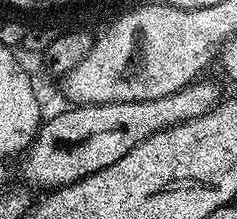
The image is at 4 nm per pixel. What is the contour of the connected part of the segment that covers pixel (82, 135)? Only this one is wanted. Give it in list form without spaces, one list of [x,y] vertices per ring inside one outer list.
[[[196,79],[181,91],[161,99],[141,103],[71,105],[56,117],[48,121],[46,118],[22,158],[26,184],[36,185],[40,191],[50,191],[80,181],[109,167],[109,163],[117,163],[121,155],[129,155],[137,143],[149,139],[154,133],[205,115],[220,103],[221,95],[213,82],[203,80]]]

